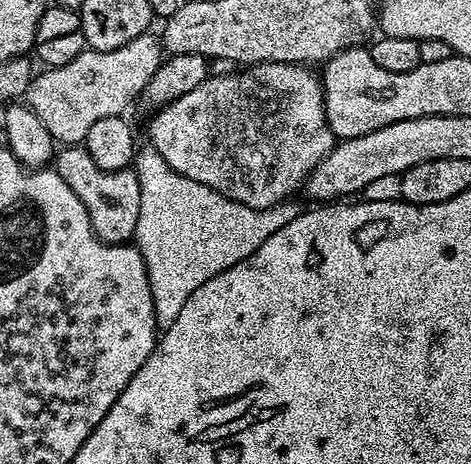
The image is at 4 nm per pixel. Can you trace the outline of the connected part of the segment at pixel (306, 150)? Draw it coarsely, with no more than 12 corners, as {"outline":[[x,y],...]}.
{"outline":[[258,63],[159,108],[174,173],[250,209],[338,140],[311,66]]}

